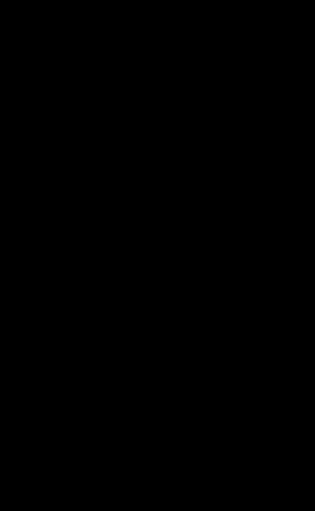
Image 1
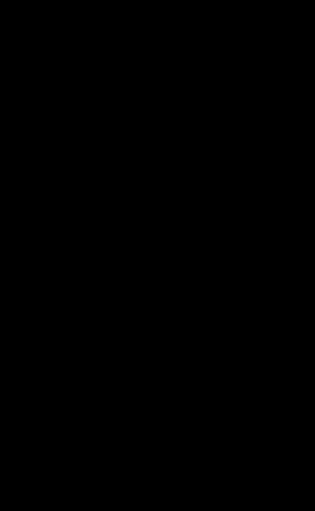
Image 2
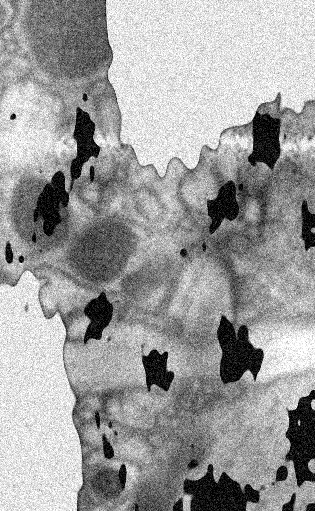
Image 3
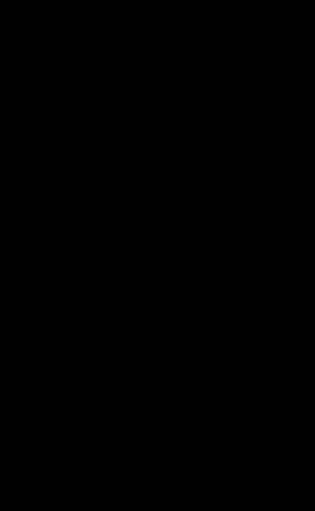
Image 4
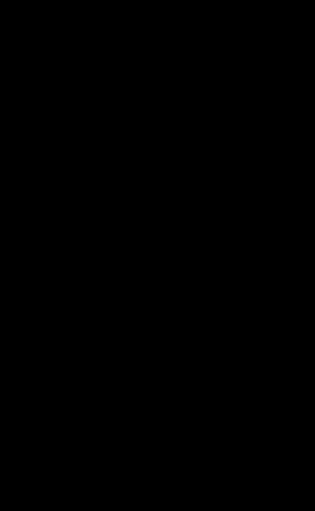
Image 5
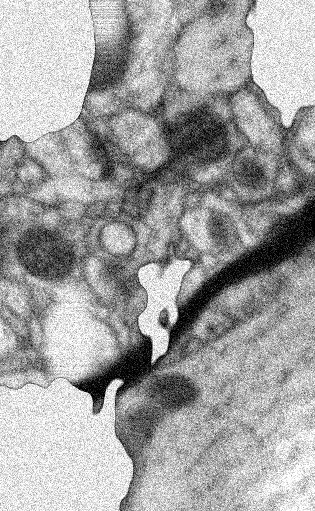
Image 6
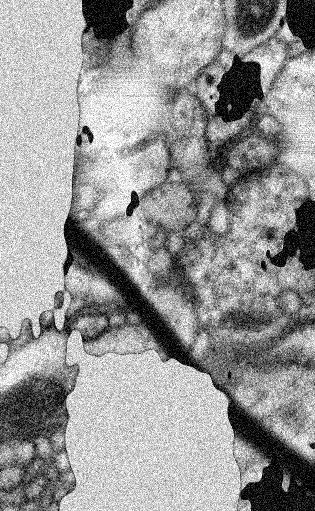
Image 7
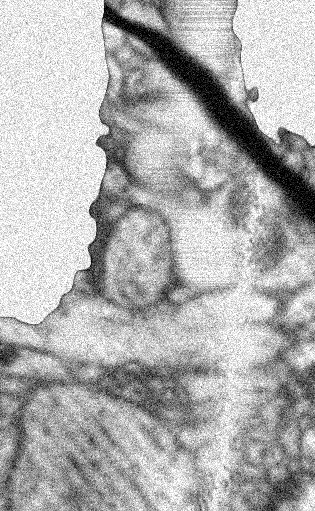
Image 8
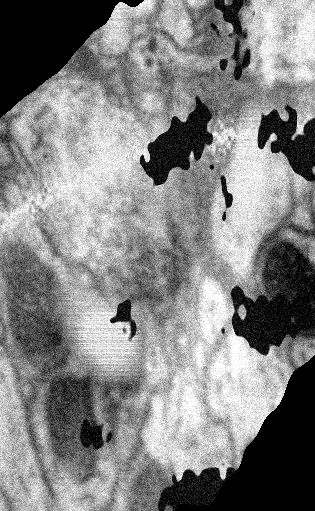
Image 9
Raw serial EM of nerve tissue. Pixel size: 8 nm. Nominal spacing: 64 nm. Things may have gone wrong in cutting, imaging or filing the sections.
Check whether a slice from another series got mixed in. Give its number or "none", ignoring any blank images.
9

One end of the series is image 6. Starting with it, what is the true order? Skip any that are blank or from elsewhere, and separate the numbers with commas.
6, 7, 3, 8

